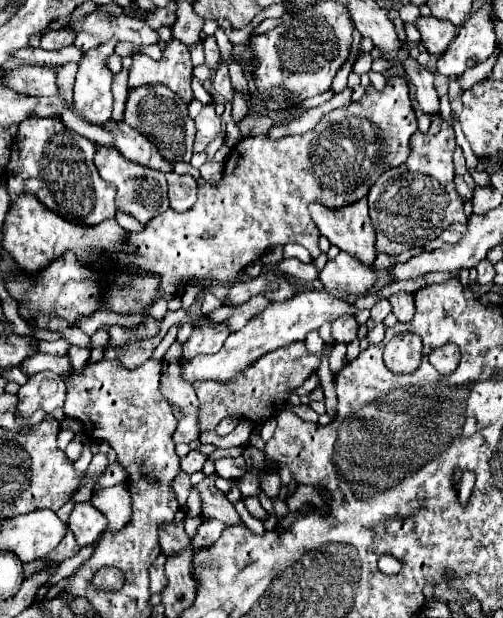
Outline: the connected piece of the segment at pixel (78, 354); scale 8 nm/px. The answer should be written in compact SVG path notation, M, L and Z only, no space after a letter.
M70 346L66 356L70 358L70 364L72 364L72 368L74 368L76 372L82 372L82 368L84 368L86 360L90 358L90 350L84 350L84 348L78 348L78 346Z

